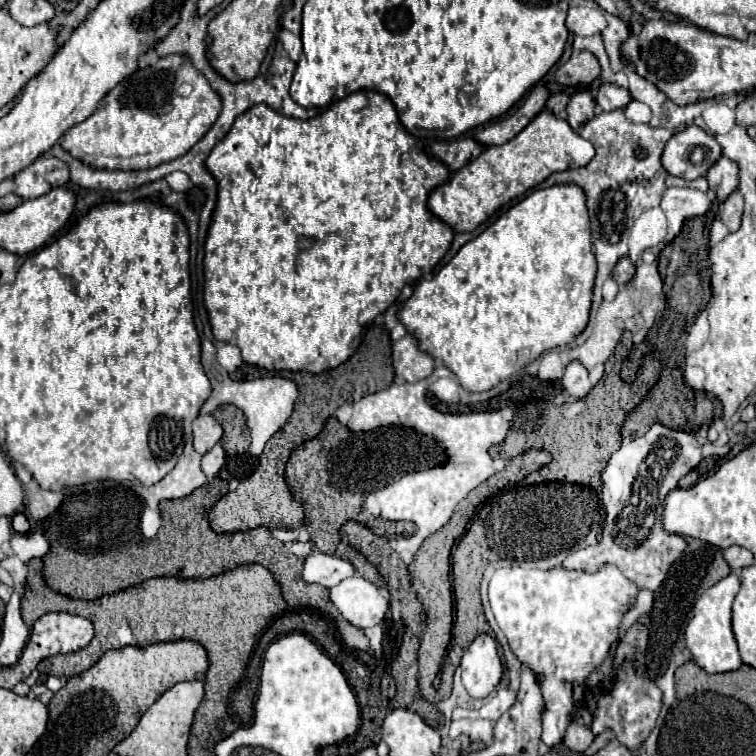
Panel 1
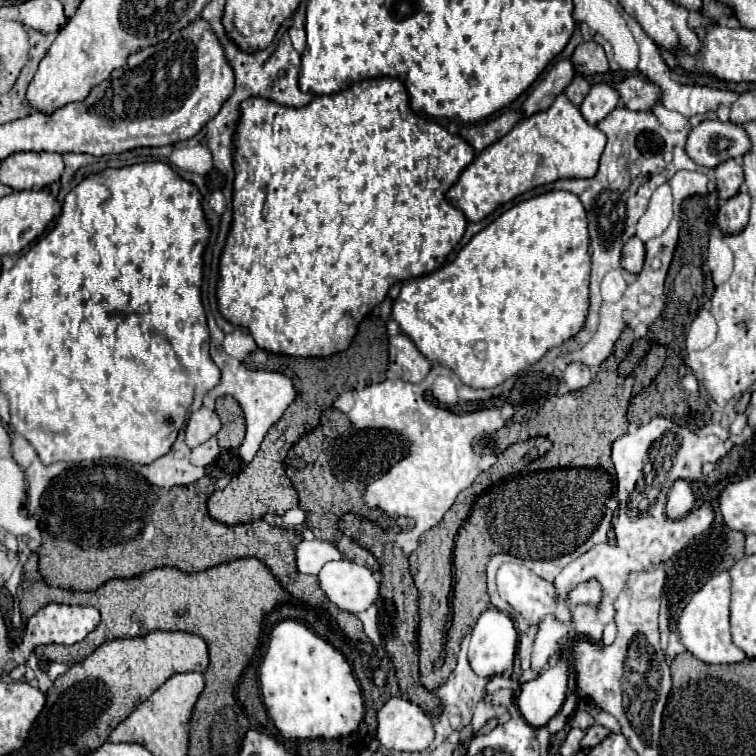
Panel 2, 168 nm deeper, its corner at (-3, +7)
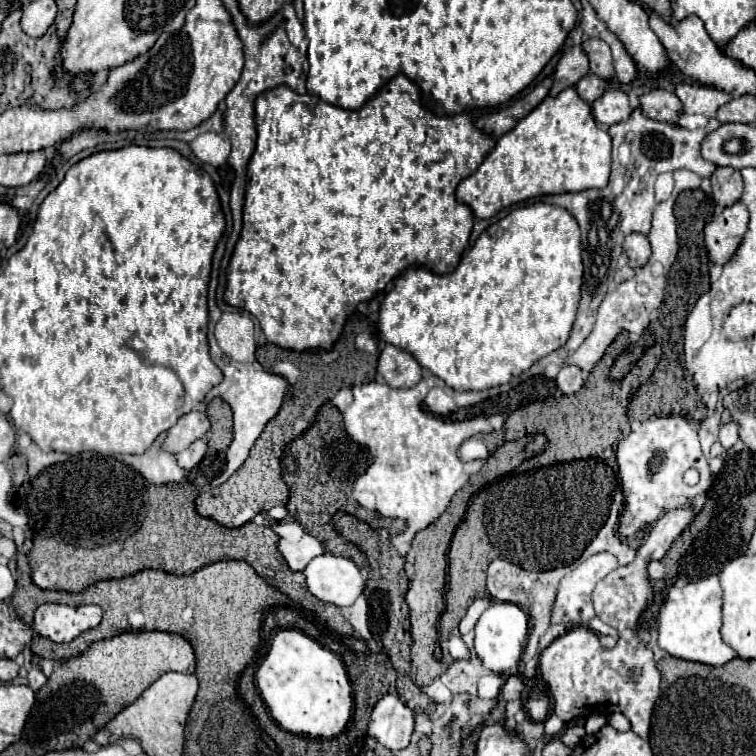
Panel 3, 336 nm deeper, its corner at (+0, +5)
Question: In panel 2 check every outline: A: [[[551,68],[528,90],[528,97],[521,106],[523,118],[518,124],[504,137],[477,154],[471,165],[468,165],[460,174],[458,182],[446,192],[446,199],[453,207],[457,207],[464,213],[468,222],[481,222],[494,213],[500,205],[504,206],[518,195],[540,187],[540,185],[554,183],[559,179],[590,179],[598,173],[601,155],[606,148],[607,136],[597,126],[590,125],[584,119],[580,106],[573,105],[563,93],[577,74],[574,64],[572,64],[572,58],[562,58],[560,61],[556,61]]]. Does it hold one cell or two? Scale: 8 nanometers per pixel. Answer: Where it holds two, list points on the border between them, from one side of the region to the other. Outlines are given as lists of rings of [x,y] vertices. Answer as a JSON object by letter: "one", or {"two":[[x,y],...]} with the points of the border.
{"A":{"two":[[562,93],[544,110],[538,110],[523,116]]}}

